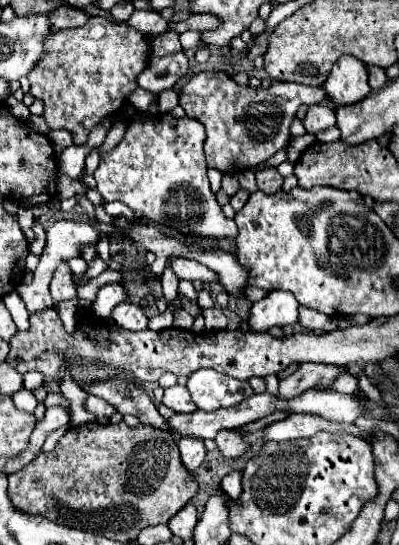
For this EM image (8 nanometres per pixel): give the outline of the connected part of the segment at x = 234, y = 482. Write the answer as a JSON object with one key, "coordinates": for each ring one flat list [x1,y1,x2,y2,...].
{"coordinates":[[230,472,224,478,224,490,228,492,228,496,232,498,232,502,238,502,242,496,242,484,240,484,240,472]]}

